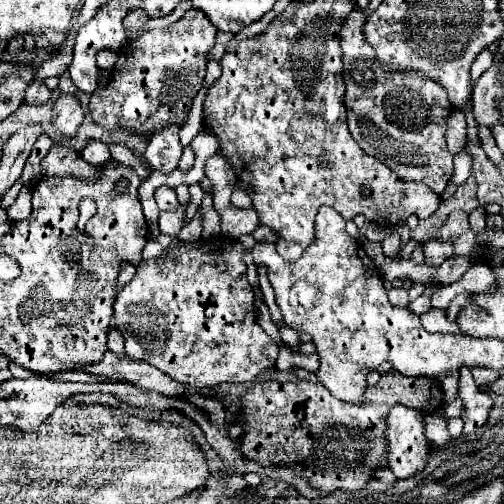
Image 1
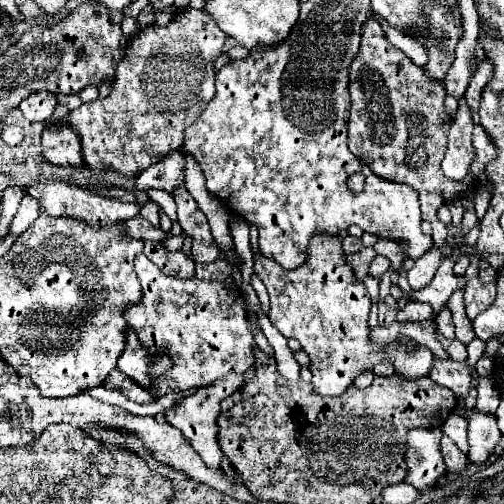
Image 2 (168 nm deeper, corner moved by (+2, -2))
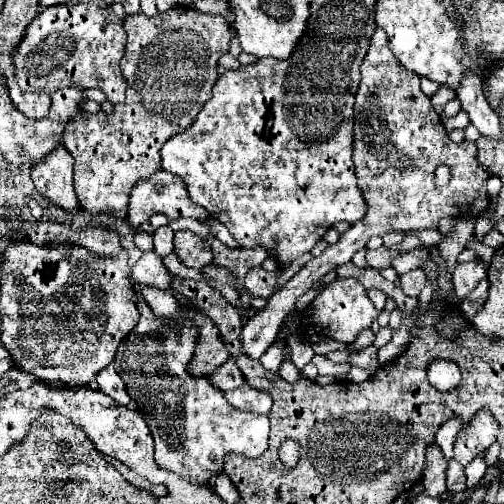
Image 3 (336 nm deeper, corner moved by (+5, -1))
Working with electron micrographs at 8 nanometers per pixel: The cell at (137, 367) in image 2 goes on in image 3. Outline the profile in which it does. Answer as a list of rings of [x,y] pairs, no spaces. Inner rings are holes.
[[[153,250],[145,252],[131,268],[131,280],[137,290],[139,322],[117,348],[115,370],[123,378],[129,396],[135,400],[137,410],[143,414],[151,430],[157,466],[187,478],[195,486],[211,486],[213,478],[223,472],[227,454],[259,458],[267,450],[269,418],[229,406],[223,392],[215,390],[207,378],[193,378],[193,374],[187,372],[187,362],[193,358],[197,338],[193,326],[195,312],[187,312],[183,318],[175,318],[175,322],[155,318],[139,290],[141,286],[167,290],[187,310],[195,310],[193,304],[187,298],[181,298],[173,288],[173,274],[165,268],[163,259]]]

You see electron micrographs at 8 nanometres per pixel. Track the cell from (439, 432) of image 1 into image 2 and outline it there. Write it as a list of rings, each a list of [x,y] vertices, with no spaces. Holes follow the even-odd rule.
[[[442,435],[440,449],[442,449],[442,457],[444,457],[444,463],[446,463],[446,469],[448,469],[448,471],[460,471],[460,469],[466,467],[468,457],[452,443],[450,437]]]

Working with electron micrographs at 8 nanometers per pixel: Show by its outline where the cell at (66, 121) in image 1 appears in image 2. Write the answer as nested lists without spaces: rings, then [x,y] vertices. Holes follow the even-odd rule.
[[[48,123],[42,133],[42,155],[56,165],[80,165],[82,145],[68,123]]]

